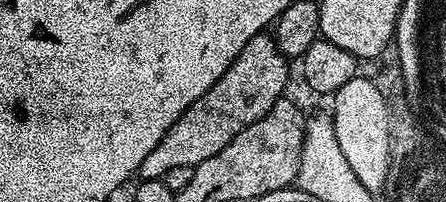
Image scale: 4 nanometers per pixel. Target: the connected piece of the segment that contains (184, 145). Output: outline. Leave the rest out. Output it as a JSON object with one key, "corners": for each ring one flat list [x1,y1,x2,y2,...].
{"corners":[[261,32,253,36,253,40,249,40,231,61,225,76,221,76,221,80,217,80,217,84,213,84,213,88,209,88,201,100,194,102,179,117,177,124,173,124,169,132,161,136,161,144,157,144,157,148,153,148,153,152,141,160,138,177,143,180,162,178,169,168,194,167,209,160,209,156,217,156,217,152,221,152,221,148,225,148,225,144,229,144,237,132,249,128,253,120,261,120,261,116,265,116,265,112,269,112,269,108,284,97,287,65,287,55,281,53,270,33]]}

